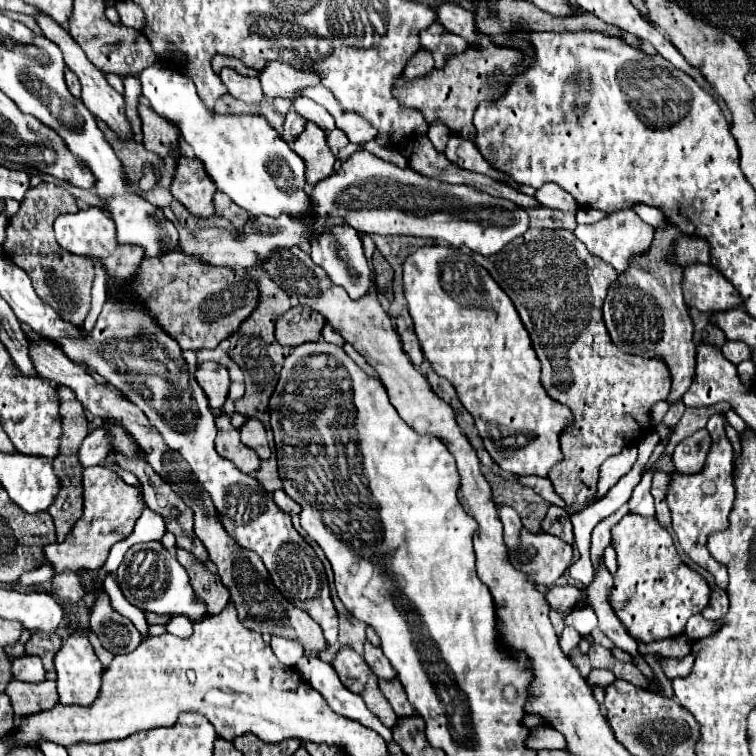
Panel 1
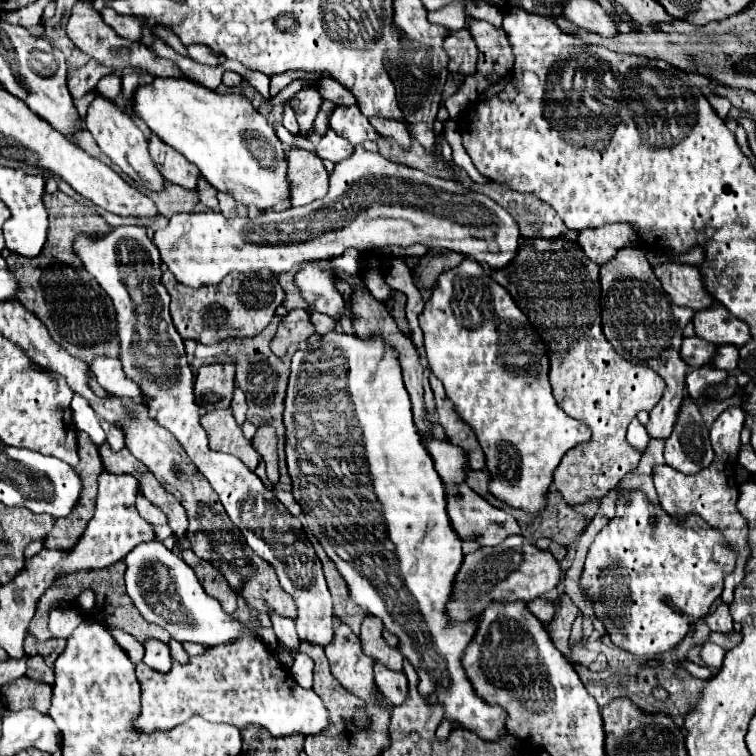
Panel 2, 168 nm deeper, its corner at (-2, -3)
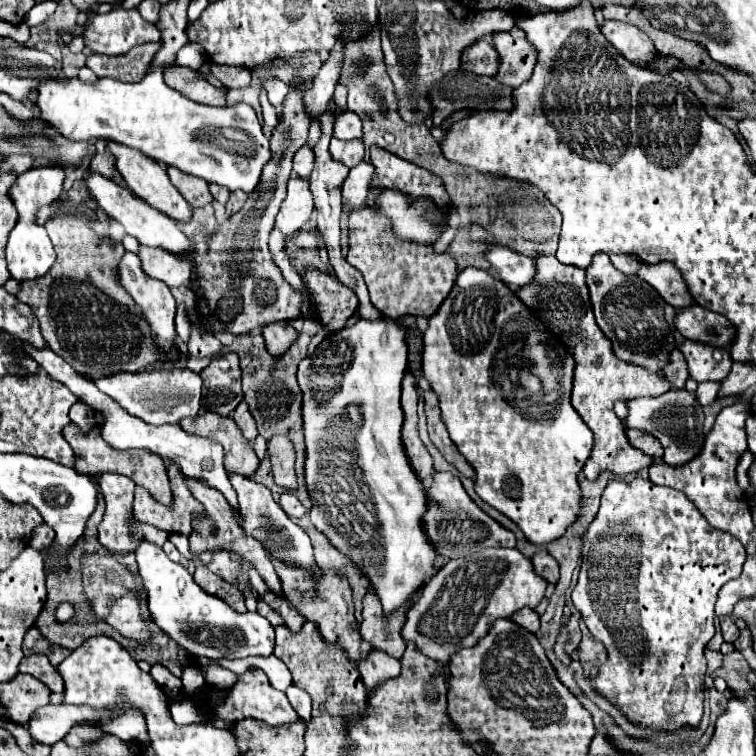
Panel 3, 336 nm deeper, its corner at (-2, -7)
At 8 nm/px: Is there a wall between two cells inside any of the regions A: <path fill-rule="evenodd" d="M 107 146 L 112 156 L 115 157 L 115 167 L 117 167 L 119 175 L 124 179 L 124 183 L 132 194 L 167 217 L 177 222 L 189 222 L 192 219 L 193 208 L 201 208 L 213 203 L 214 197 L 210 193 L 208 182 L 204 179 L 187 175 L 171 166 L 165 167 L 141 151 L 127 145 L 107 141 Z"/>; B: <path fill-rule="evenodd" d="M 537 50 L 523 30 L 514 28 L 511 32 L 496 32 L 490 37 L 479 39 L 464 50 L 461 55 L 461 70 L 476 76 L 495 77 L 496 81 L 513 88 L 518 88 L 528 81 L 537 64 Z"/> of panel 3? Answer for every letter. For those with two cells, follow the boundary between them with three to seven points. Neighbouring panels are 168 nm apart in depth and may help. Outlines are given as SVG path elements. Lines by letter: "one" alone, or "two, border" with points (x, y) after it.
A: two, border (166, 167), (164, 169), (165, 173), (173, 186), (193, 207)
B: two, border (490, 37), (498, 55), (498, 69), (495, 76)

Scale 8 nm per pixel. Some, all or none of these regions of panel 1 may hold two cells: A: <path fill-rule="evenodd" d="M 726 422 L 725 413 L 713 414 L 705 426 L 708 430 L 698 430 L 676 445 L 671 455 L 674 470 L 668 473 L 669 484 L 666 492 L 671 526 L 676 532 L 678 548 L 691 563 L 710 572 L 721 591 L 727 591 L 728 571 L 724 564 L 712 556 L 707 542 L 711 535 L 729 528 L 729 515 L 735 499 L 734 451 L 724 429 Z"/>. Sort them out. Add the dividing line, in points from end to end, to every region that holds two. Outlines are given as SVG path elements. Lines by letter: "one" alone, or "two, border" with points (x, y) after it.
A: two, border (708, 430), (711, 443), (703, 467), (696, 473), (690, 474), (683, 474), (674, 470)

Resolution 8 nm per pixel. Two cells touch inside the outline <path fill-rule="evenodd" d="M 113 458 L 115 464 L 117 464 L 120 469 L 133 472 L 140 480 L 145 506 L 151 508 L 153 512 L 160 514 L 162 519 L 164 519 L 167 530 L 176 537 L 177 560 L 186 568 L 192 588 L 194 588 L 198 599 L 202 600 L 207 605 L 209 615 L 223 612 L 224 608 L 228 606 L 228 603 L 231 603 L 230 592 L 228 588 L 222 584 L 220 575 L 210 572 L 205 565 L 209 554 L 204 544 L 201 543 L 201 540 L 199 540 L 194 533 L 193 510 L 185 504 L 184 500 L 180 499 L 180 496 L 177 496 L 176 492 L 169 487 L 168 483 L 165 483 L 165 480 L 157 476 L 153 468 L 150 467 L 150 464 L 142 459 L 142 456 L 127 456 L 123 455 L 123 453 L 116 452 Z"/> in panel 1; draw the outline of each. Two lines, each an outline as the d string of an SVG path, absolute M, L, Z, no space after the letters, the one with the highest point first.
M116 452L113 455L113 458L115 464L117 464L120 469L133 472L140 480L145 506L148 506L153 512L162 516L167 530L176 537L176 547L191 552L192 555L205 563L209 554L207 553L204 544L201 543L201 540L199 540L194 533L193 510L185 504L184 500L180 499L180 496L177 496L176 492L169 487L168 483L165 483L165 480L162 480L160 476L157 476L156 472L153 471L153 468L150 467L150 464L142 459L142 456L127 456L123 455L123 453Z
M177 548L176 556L186 568L196 596L207 605L209 615L223 612L228 603L231 603L231 597L228 588L222 584L220 575L210 572L205 563L191 552Z

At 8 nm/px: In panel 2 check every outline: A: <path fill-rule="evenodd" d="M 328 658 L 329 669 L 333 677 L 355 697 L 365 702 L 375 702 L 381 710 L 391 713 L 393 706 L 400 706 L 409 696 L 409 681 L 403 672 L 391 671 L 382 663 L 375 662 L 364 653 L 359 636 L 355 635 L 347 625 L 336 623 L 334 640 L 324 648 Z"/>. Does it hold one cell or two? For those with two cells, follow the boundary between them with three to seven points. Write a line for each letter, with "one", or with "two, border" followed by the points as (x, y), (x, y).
A: two, border (375, 662), (373, 664), (375, 684), (382, 696), (393, 705)

